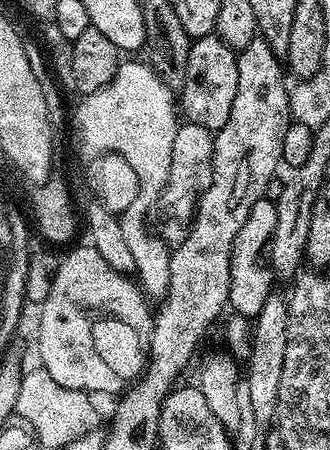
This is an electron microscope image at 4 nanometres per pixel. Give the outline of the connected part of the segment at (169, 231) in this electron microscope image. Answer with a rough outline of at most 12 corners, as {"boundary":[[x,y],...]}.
{"boundary":[[182,122],[159,200],[160,238],[183,242],[213,177],[214,132]]}

